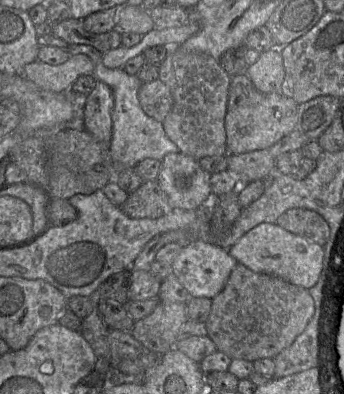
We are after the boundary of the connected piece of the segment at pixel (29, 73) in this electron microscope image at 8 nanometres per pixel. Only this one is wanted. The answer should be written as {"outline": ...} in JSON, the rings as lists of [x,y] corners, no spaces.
{"outline":[[[77,54],[59,65],[49,65],[36,59],[27,64],[21,74],[38,87],[59,93],[70,90],[79,76],[91,75],[94,69],[95,65],[89,56]]]}

